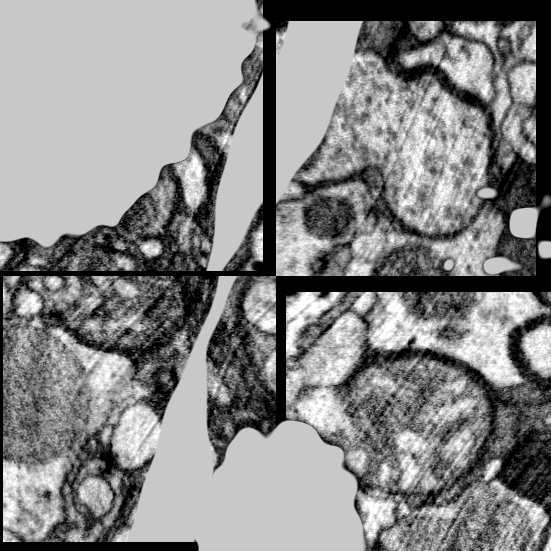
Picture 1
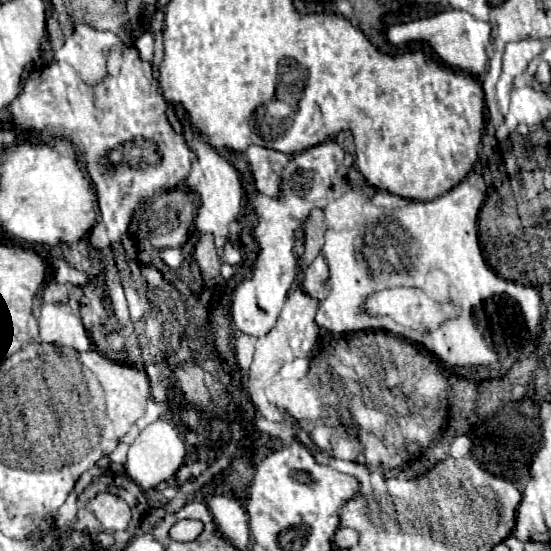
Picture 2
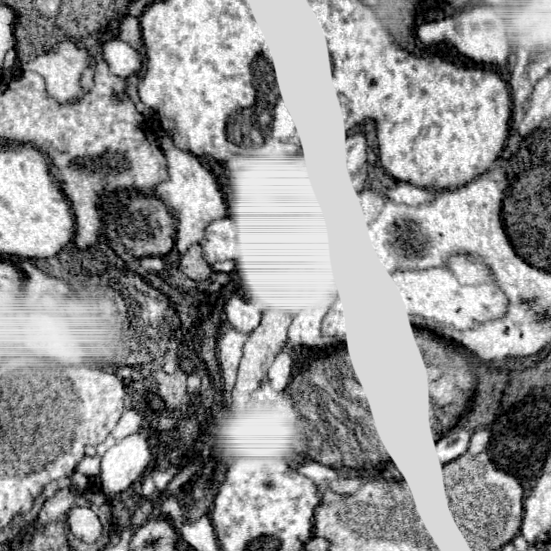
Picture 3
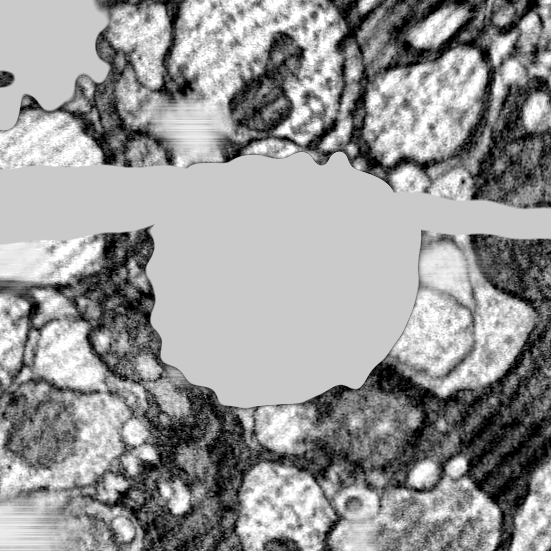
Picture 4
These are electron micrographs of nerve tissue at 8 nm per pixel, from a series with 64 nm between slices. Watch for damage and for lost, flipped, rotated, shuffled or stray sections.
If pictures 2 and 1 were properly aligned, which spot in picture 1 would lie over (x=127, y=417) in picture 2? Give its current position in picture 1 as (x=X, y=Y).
(x=107, y=400)

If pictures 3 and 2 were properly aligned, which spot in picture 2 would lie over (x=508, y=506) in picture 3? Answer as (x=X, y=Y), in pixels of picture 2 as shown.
(x=498, y=509)

